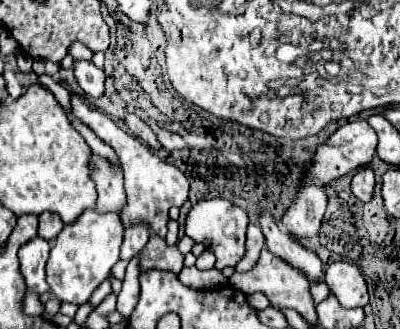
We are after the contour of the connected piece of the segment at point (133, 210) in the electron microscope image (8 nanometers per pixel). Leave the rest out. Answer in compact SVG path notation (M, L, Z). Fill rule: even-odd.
M71 95L71 111L103 143L113 147L113 151L119 157L119 163L121 163L123 173L125 173L125 191L127 191L127 205L121 209L120 213L124 228L126 229L130 226L130 218L131 221L147 221L151 225L151 229L155 229L155 233L159 237L165 237L167 221L169 221L169 209L171 207L181 207L185 203L185 199L187 199L187 193L189 193L189 181L183 175L183 171L177 169L175 165L169 165L163 159L159 159L137 137L133 137L133 135L125 133L123 129L119 129L113 123L113 119L109 119L105 113L87 107L81 101L81 97L77 97L77 95Z

